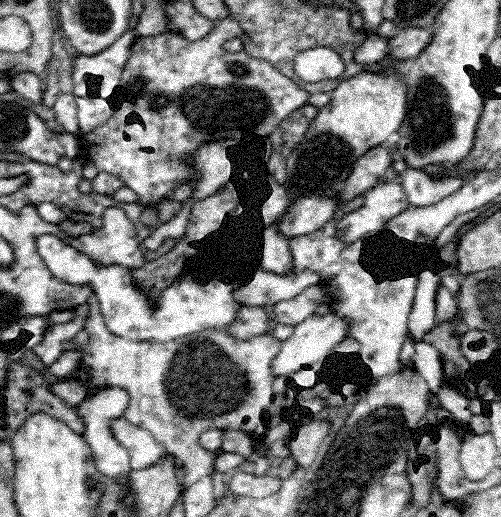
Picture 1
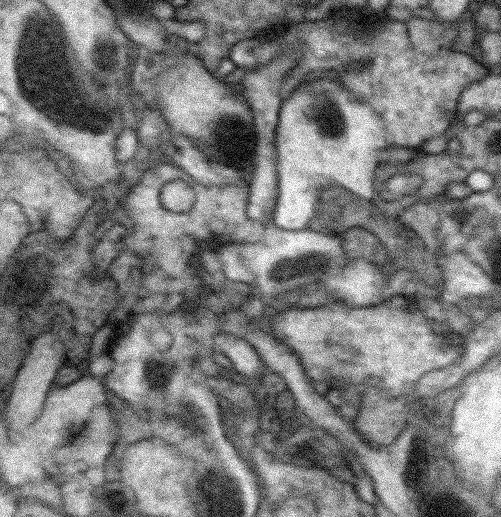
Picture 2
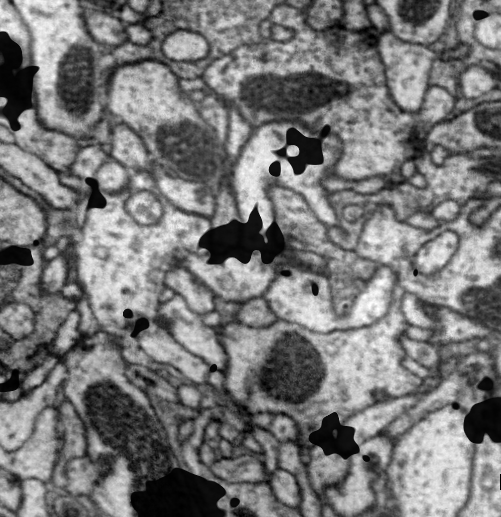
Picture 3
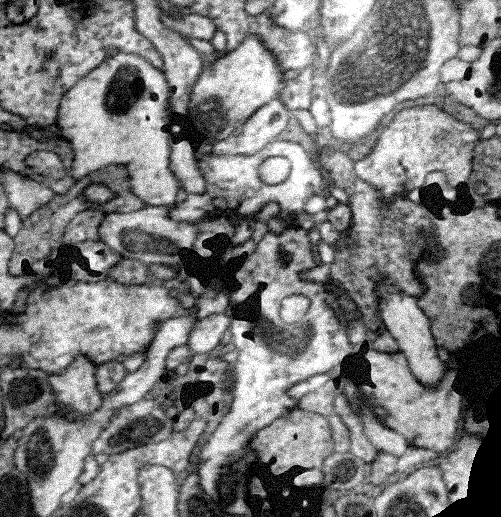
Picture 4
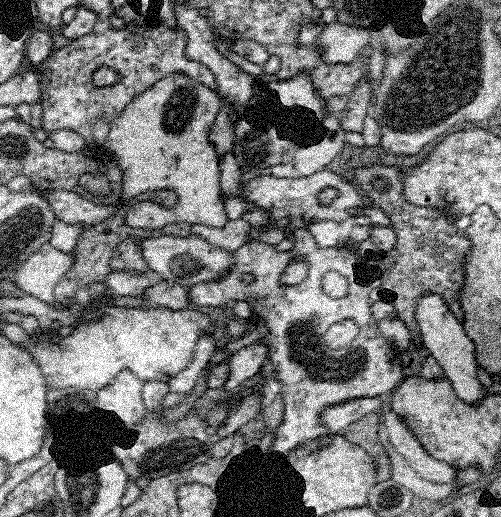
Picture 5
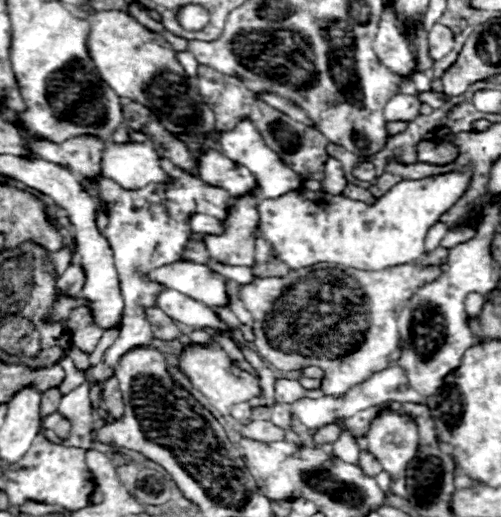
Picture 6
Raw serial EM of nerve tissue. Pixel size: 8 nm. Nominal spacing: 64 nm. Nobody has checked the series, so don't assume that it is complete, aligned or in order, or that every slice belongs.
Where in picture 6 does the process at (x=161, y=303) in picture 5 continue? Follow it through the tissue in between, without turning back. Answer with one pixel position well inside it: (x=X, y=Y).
(x=265, y=266)

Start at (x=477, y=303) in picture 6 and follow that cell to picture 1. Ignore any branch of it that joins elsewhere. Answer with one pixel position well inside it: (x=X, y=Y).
(x=62, y=368)

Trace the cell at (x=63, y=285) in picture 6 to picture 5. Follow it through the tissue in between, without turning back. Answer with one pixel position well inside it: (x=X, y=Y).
(x=385, y=238)

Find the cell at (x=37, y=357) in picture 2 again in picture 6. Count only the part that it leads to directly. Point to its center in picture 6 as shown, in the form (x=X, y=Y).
(x=21, y=422)

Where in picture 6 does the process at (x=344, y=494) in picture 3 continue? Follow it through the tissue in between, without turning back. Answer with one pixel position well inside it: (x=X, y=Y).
(x=433, y=331)

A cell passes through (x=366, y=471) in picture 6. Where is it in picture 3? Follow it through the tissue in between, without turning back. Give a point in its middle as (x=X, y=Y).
(x=319, y=379)

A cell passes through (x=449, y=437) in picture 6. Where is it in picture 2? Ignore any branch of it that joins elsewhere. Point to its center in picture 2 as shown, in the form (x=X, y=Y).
(x=487, y=422)

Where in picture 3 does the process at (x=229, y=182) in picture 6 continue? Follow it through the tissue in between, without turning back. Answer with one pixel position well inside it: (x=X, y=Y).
(x=193, y=197)

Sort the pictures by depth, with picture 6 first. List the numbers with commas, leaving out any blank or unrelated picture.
6, 1, 3, 2, 4, 5

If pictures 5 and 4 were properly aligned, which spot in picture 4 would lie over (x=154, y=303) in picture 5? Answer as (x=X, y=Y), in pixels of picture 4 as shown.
(x=106, y=280)

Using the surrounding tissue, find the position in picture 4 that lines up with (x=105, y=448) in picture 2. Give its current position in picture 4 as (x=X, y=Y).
(x=350, y=419)

